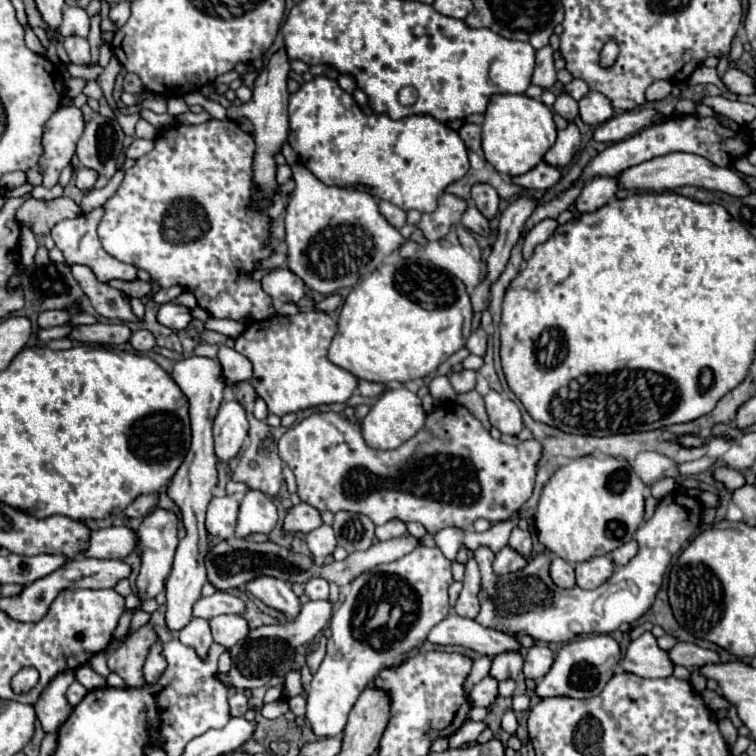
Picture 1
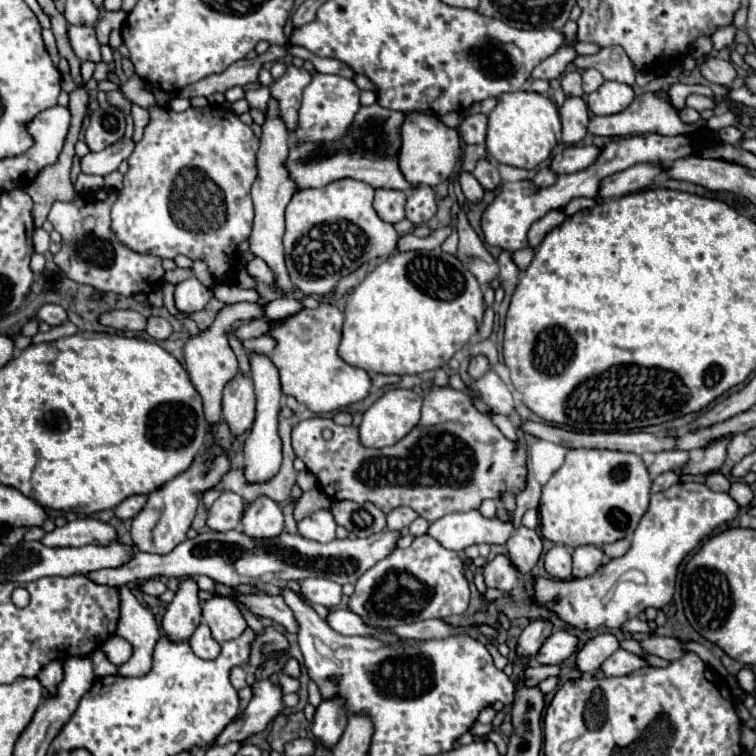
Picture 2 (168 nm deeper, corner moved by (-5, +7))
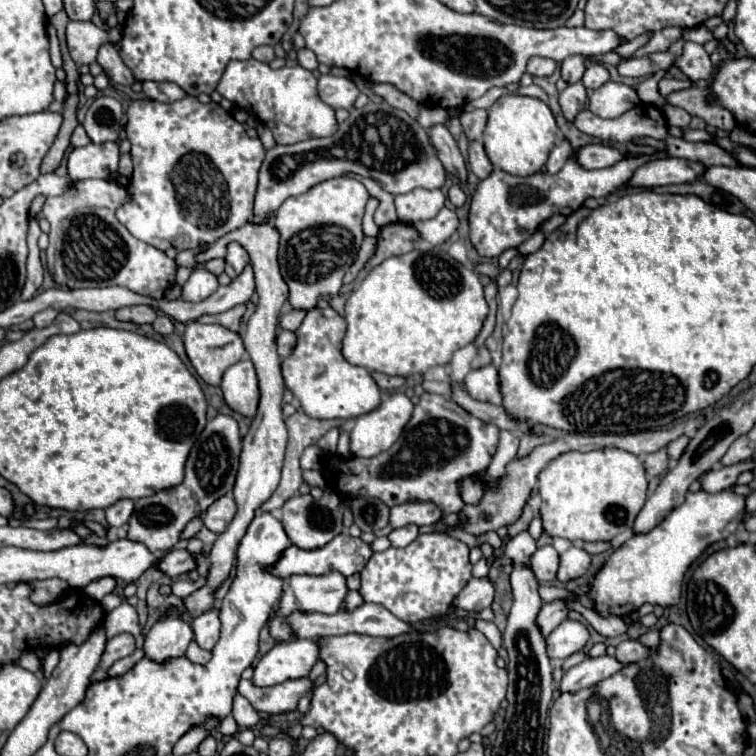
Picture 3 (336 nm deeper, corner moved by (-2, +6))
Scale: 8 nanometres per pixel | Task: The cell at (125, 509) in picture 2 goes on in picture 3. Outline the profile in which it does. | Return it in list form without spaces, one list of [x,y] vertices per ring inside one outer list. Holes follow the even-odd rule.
[[[122,499],[122,501],[118,501],[118,503],[114,503],[112,507],[106,509],[106,521],[112,527],[120,527],[120,525],[128,523],[132,511],[134,511],[134,501]]]

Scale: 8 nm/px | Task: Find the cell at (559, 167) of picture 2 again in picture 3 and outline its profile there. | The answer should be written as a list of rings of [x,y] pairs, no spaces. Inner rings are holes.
[[[586,145],[578,151],[578,163],[582,167],[588,167],[588,169],[602,169],[602,167],[612,167],[616,165],[618,161],[622,161],[624,155],[614,149],[614,147],[608,147],[608,145]]]

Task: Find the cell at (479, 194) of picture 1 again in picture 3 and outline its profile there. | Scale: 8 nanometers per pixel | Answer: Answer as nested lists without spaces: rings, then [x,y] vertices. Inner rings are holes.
[[[470,141],[468,143],[468,165],[478,179],[484,179],[484,177],[490,175],[492,163],[490,163],[486,151],[484,151],[482,141]]]

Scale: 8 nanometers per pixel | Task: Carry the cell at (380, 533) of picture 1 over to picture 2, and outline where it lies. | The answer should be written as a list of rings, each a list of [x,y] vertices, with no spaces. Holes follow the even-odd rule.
[[[405,506],[395,508],[393,512],[387,514],[387,528],[389,528],[389,530],[403,530],[403,528],[407,528],[415,518],[417,518],[417,514],[415,514],[411,508],[405,508]]]

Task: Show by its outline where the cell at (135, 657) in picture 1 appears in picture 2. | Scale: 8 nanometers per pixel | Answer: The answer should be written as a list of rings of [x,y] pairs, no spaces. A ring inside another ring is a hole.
[[[121,636],[109,638],[109,640],[101,646],[101,650],[107,654],[107,658],[109,658],[115,666],[125,664],[125,662],[131,658],[131,654],[133,654],[131,644],[129,644],[125,638],[121,638]]]

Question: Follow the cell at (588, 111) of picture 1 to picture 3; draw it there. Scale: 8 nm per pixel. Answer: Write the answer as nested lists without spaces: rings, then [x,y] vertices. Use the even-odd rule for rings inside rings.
[[[608,81],[590,95],[590,111],[604,119],[620,117],[624,111],[630,111],[640,103],[636,91],[624,83]]]

